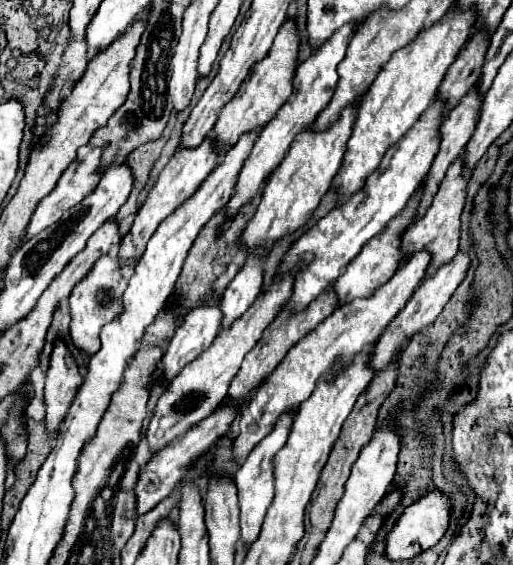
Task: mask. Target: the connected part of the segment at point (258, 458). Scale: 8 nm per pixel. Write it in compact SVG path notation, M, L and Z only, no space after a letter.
M287 410L283 412L271 434L265 436L255 448L253 452L247 456L247 460L243 462L243 466L237 470L235 474L235 484L239 488L239 522L241 522L241 540L251 546L257 538L257 534L261 532L261 524L265 520L265 514L267 514L267 508L269 504L273 502L273 454L277 454L277 450L281 450L287 442L287 436L291 432L291 424L293 424L293 416L295 416L297 410Z

